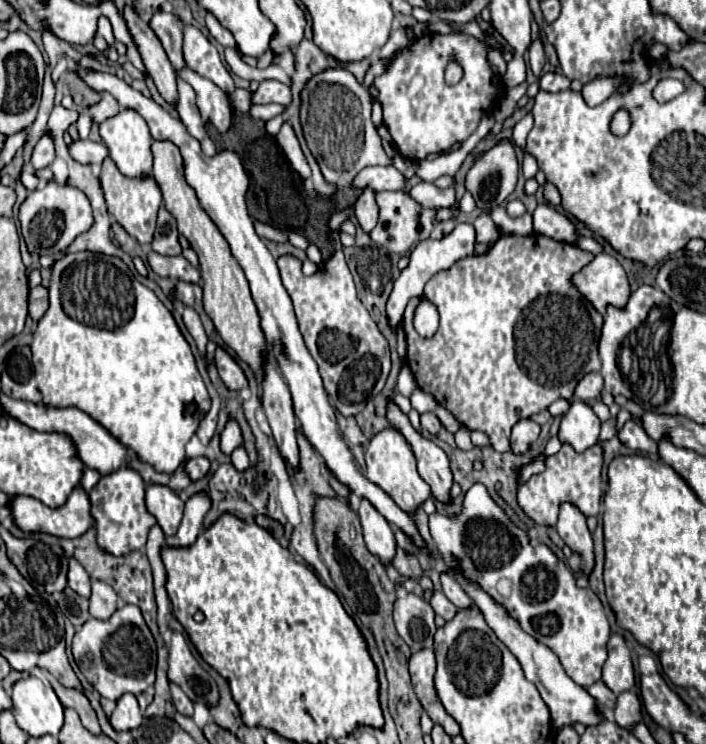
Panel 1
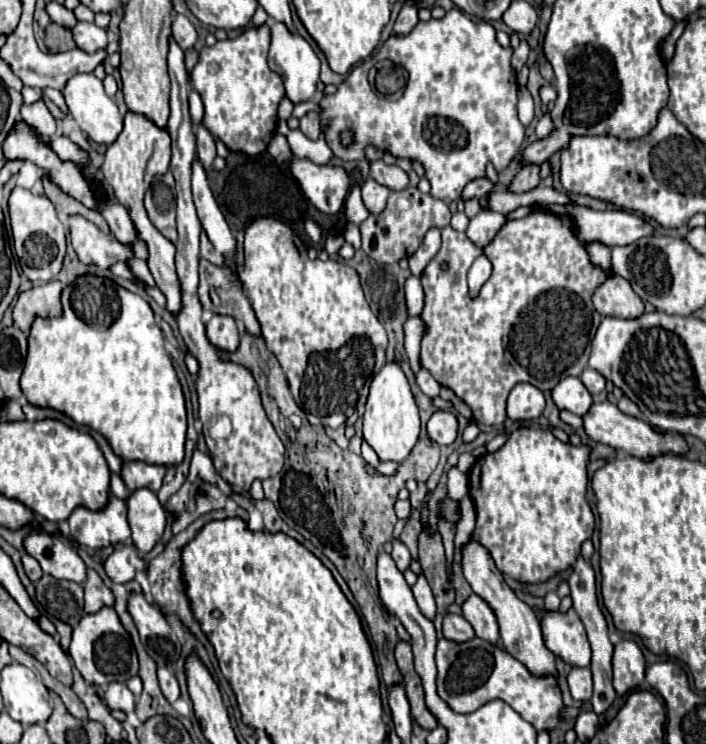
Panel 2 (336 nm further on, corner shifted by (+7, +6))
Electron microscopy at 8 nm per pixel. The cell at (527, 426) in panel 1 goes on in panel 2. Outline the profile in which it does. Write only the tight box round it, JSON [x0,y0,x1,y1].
[508,383,544,421]

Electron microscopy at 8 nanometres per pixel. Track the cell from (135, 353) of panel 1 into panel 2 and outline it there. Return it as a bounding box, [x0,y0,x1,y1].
[20,275,186,467]

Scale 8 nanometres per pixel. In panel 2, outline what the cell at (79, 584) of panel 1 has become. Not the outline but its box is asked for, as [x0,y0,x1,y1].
[24,529,86,583]

